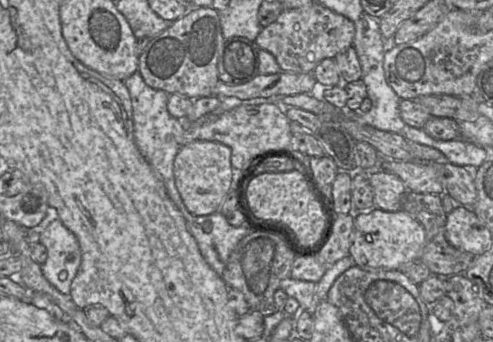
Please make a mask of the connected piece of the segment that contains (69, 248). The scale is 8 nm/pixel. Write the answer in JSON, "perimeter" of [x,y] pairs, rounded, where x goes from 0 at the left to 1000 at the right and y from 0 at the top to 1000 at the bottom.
{"perimeter":[[[122,640],[105,646],[81,687],[97,751],[83,775],[91,813],[126,860],[142,860],[144,827],[164,772],[164,728],[154,690]]]}

